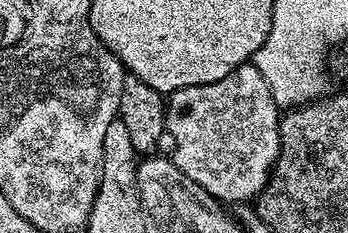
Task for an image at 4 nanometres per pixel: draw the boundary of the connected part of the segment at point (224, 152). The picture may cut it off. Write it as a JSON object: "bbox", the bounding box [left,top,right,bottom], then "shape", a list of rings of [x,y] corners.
{"bbox":[165,62,281,205],"shape":[[[252,62],[227,73],[223,81],[172,92],[165,109],[165,130],[173,138],[175,166],[225,205],[256,200],[281,156],[279,108],[263,73]]]}

